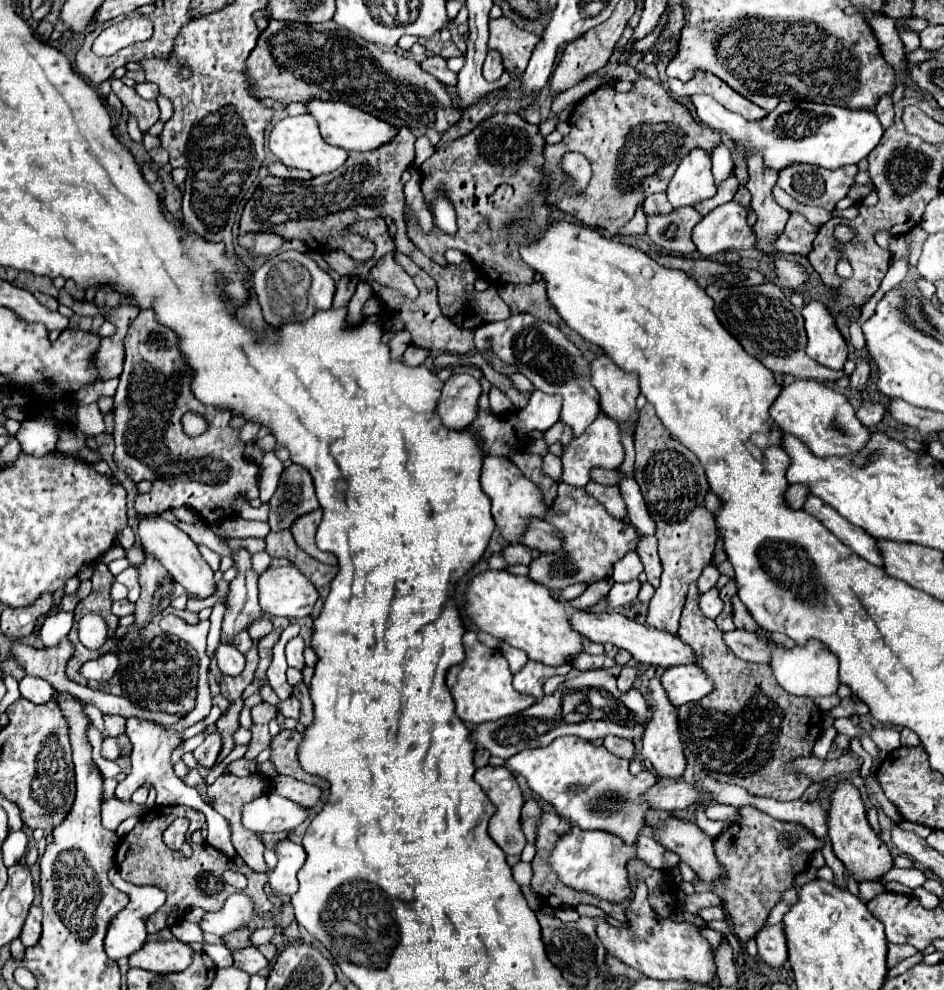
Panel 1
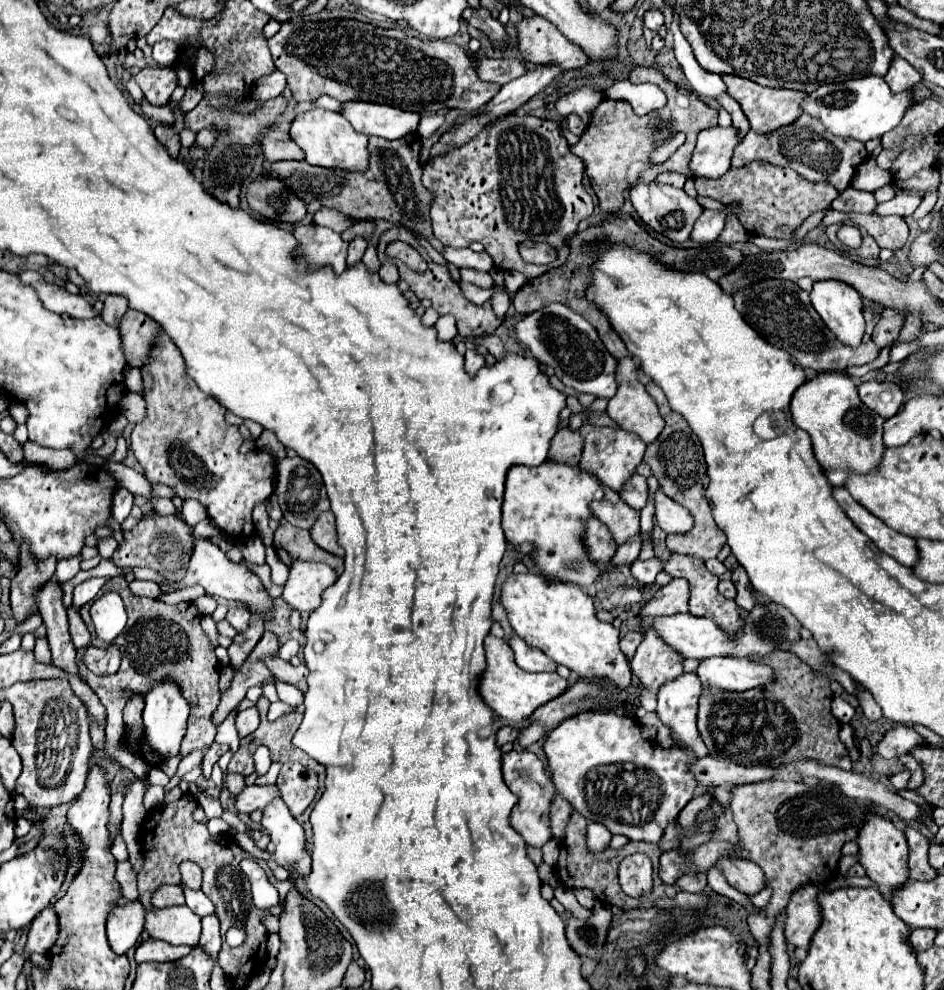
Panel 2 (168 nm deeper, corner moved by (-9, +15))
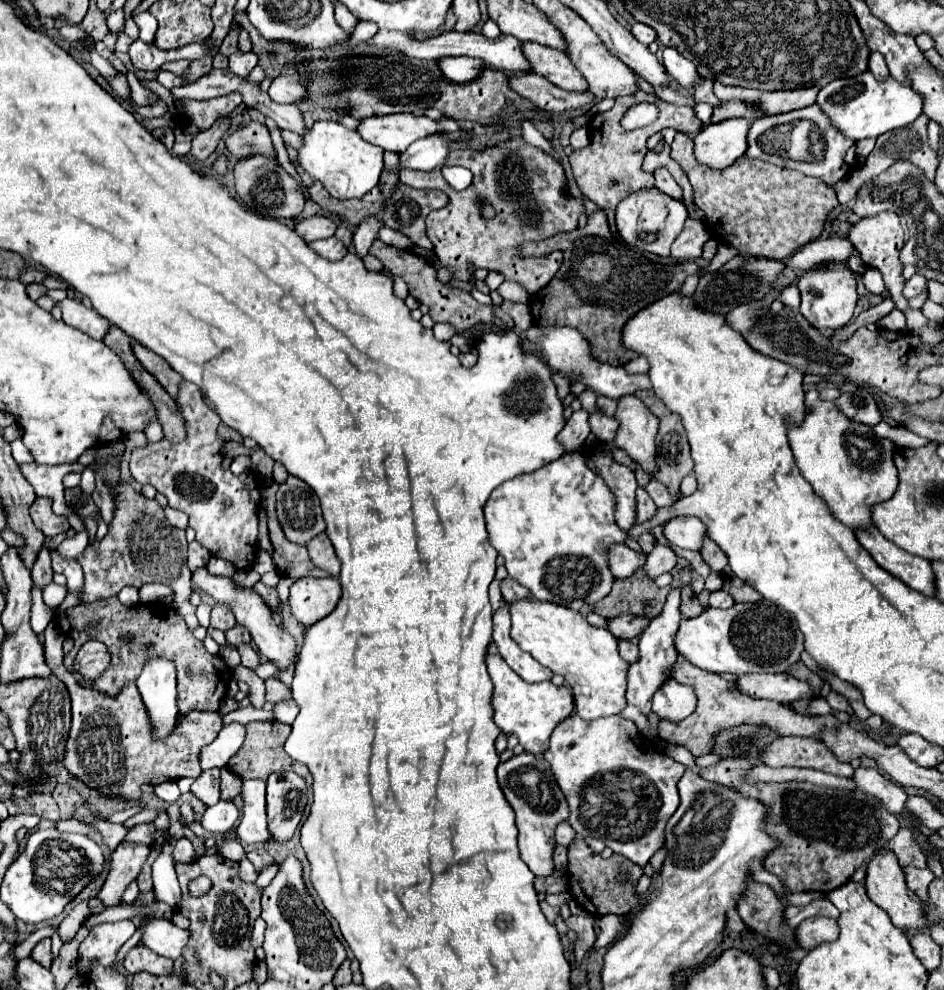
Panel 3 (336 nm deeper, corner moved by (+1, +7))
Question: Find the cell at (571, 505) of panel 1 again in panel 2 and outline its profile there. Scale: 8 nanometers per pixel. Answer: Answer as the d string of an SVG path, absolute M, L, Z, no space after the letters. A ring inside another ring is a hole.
M603 486L605 498L601 502L593 502L593 514L611 530L615 542L621 546L627 538L639 534L639 512L625 504L617 492Z

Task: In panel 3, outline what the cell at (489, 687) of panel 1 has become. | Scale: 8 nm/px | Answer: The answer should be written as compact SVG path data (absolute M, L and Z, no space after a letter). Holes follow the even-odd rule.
M497 654L497 656L487 656L487 670L493 682L493 696L491 696L491 706L493 706L493 716L495 724L503 730L503 734L513 734L519 738L519 744L531 752L531 754L541 754L549 746L549 736L553 728L565 720L571 710L573 710L573 694L567 686L555 686L553 682L537 682L529 684L521 680L509 666L507 662Z

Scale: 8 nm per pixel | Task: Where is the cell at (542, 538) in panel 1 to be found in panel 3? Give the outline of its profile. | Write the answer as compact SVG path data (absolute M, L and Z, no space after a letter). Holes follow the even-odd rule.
M609 544L609 570L615 578L631 576L639 566L645 564L645 554L637 554L625 544Z

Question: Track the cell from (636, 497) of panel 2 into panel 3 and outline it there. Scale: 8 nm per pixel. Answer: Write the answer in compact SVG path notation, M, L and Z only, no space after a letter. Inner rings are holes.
M637 488L637 524L649 520L655 514L657 506L653 504L653 500L643 492L643 488Z

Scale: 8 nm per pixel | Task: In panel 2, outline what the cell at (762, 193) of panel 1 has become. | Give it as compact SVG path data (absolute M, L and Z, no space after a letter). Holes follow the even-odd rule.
M725 74L723 82L727 84L729 96L733 96L741 104L741 108L743 108L743 112L745 112L751 128L755 132L759 132L759 134L767 134L767 132L773 132L773 130L785 126L785 124L795 122L801 116L801 104L803 104L803 100L809 96L807 92L799 92L799 90L763 88L763 86L751 82L751 80L743 80L741 76L733 76L733 74Z

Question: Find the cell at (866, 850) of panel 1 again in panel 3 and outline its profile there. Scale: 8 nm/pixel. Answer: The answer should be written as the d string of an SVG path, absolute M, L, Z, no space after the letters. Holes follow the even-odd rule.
M877 850L875 856L867 862L865 888L867 888L867 896L879 908L883 908L889 914L891 922L897 928L901 928L901 930L909 930L909 928L921 930L921 900L907 888L901 866L897 862L897 856L891 850Z

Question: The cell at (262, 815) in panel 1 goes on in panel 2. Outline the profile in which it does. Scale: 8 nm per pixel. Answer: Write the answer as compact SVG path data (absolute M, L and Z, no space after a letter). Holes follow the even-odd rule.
M247 786L235 798L235 808L239 814L249 814L257 808L265 808L277 796L279 796L277 786Z

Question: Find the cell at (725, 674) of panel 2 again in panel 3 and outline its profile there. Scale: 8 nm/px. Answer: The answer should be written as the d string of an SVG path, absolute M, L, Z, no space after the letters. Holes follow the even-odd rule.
M743 674L737 676L735 682L739 692L751 698L765 698L781 704L789 704L809 694L809 684L787 674Z

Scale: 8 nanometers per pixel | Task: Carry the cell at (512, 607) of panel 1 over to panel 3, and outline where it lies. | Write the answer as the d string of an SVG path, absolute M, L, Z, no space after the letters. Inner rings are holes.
M521 598L511 602L509 612L511 638L539 664L565 678L565 682L573 690L577 714L583 720L619 714L627 706L625 676L629 664L621 660L617 652L617 638L609 630L591 626L581 612L535 598Z

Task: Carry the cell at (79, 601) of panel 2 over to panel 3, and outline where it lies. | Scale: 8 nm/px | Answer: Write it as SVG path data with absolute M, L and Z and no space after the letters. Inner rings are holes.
M55 550L51 552L53 558L53 570L65 574L67 578L67 588L73 594L79 594L83 590L83 570L77 560L63 560Z

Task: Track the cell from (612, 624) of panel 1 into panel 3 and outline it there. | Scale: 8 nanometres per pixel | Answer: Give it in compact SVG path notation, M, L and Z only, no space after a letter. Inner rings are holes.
M761 600L755 604L735 604L727 610L707 608L701 616L683 618L675 634L675 650L691 664L715 674L787 672L803 652L803 634L789 612Z

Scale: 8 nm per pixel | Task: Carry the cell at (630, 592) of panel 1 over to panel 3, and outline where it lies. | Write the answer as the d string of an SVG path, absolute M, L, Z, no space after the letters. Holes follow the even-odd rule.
M657 544L649 554L647 554L647 562L645 562L645 574L647 578L655 580L657 576L665 574L665 572L671 572L677 564L677 556L675 552L665 546L665 544Z

